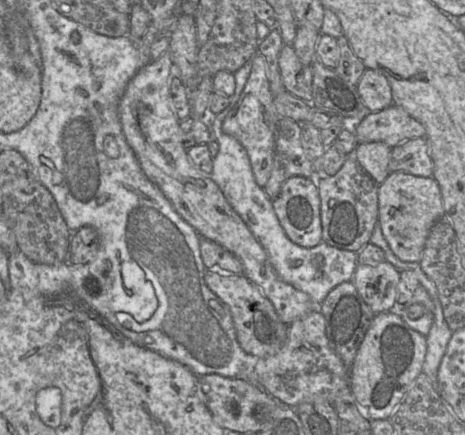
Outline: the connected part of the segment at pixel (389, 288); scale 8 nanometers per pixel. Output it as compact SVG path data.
M383 261L373 265L358 264L351 282L376 315L390 312L396 305L399 280L400 271Z

